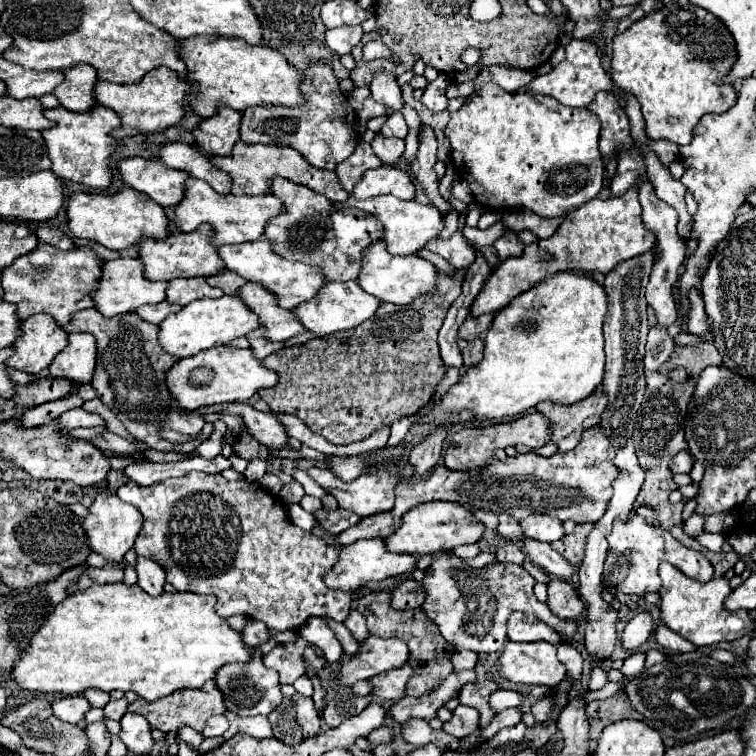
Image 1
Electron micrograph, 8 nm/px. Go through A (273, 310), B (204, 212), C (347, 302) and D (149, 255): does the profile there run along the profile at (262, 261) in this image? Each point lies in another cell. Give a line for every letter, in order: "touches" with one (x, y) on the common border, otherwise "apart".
A: touches (270, 292)
B: touches (240, 243)
C: touches (309, 299)
D: touches (221, 258)

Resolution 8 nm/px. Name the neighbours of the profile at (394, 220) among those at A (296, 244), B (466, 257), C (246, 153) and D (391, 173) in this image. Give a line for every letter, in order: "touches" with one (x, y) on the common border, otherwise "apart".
A: touches (362, 211)
B: touches (430, 240)
C: touches (341, 201)
D: touches (381, 195)

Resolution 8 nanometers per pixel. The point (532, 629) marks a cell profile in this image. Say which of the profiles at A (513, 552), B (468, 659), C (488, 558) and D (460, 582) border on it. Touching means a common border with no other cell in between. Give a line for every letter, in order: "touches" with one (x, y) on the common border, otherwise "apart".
A: apart
B: apart
C: apart
D: touches (537, 618)

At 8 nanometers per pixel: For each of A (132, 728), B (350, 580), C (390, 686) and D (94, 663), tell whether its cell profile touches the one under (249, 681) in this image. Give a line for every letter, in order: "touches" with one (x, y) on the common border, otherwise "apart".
A: apart
B: apart
C: apart
D: touches (233, 663)

